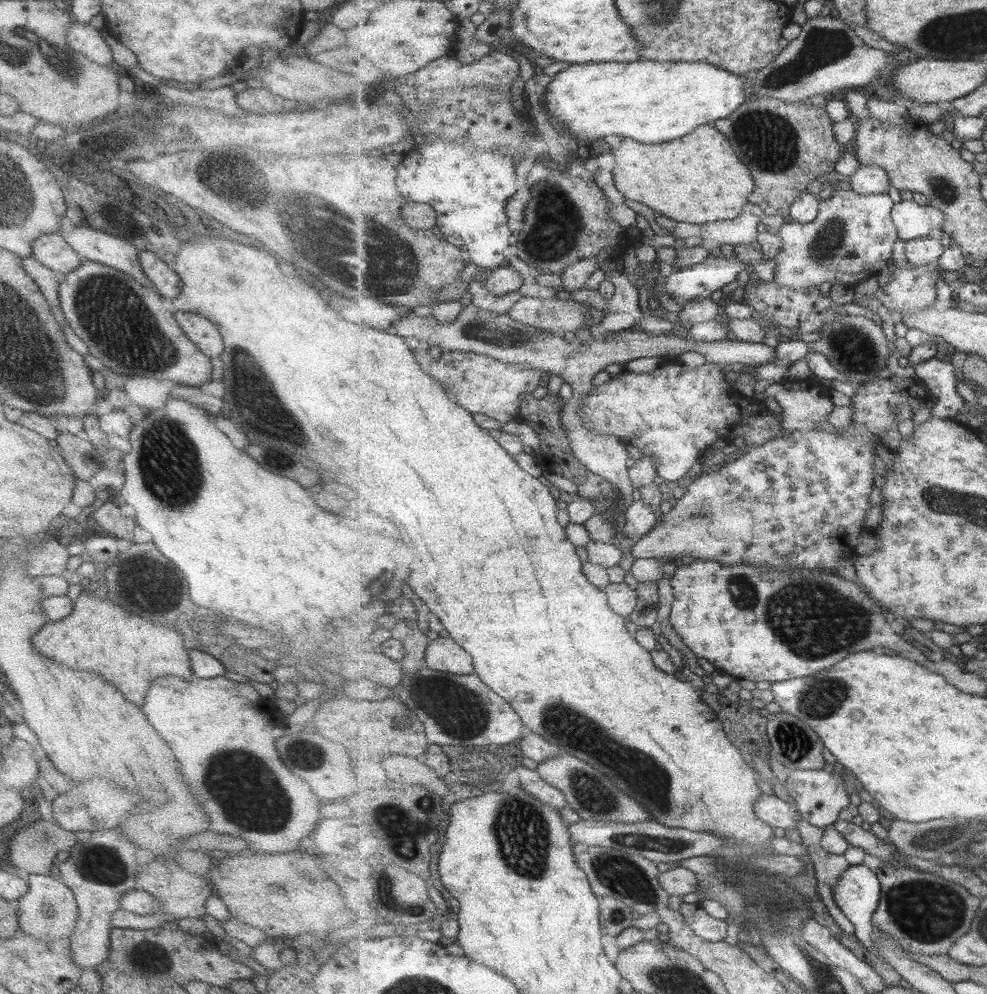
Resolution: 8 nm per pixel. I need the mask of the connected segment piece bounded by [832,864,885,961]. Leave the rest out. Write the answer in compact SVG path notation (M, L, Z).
M864 864L851 865L845 874L840 876L836 884L838 885L835 885L834 890L832 890L834 901L841 913L853 925L855 937L869 950L870 954L884 961L885 958L875 946L874 936L876 934L874 932L876 932L876 926L872 923L872 918L877 910L882 891L881 881L876 871L871 870Z

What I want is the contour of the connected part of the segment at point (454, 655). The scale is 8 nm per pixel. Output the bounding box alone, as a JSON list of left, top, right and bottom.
[427,637,474,675]

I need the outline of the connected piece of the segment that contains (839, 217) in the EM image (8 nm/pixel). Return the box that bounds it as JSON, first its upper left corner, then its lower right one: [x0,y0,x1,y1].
[774,189,899,290]

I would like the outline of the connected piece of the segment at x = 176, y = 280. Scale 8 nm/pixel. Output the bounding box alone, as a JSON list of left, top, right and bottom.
[138,252,181,299]

